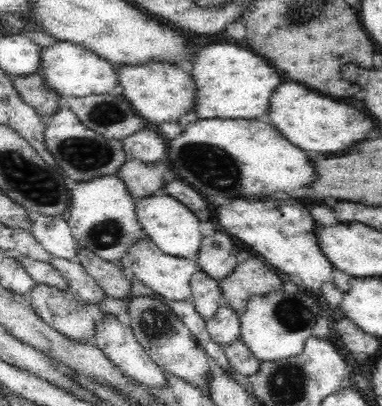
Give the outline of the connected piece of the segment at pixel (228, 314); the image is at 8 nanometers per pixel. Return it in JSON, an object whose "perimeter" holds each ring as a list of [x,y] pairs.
{"perimeter":[[[227,304],[220,305],[217,312],[210,319],[205,320],[210,337],[222,345],[239,339],[241,315],[242,313],[234,311]]]}

